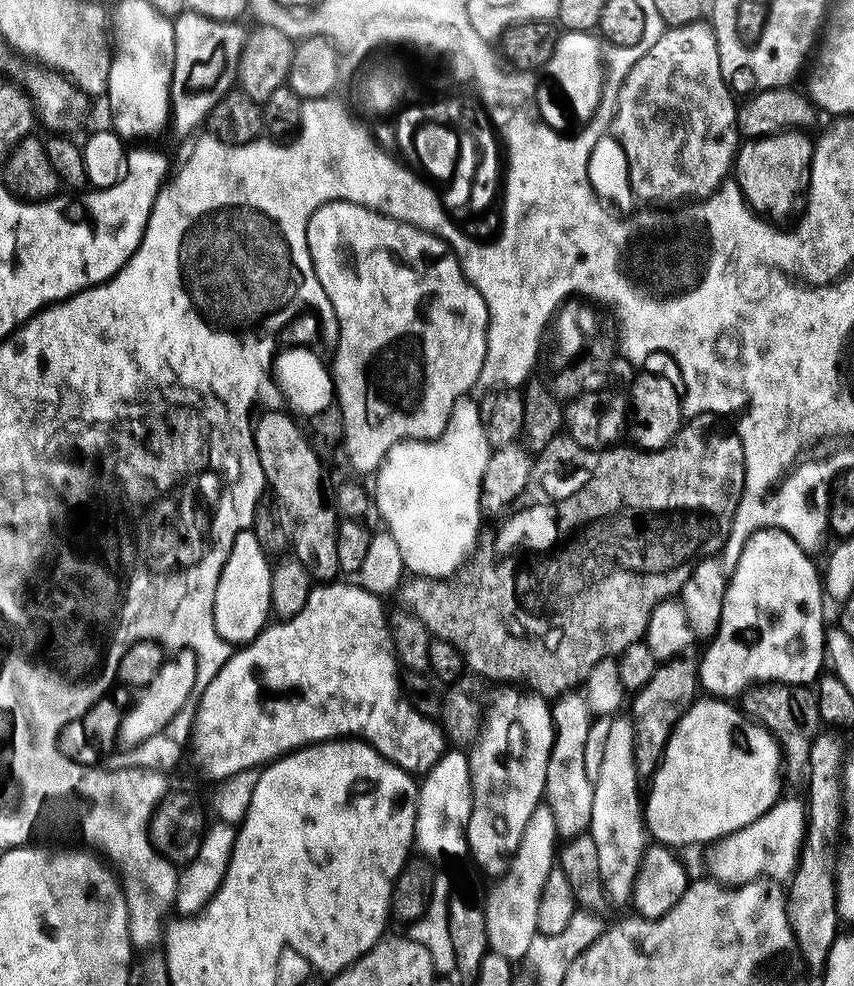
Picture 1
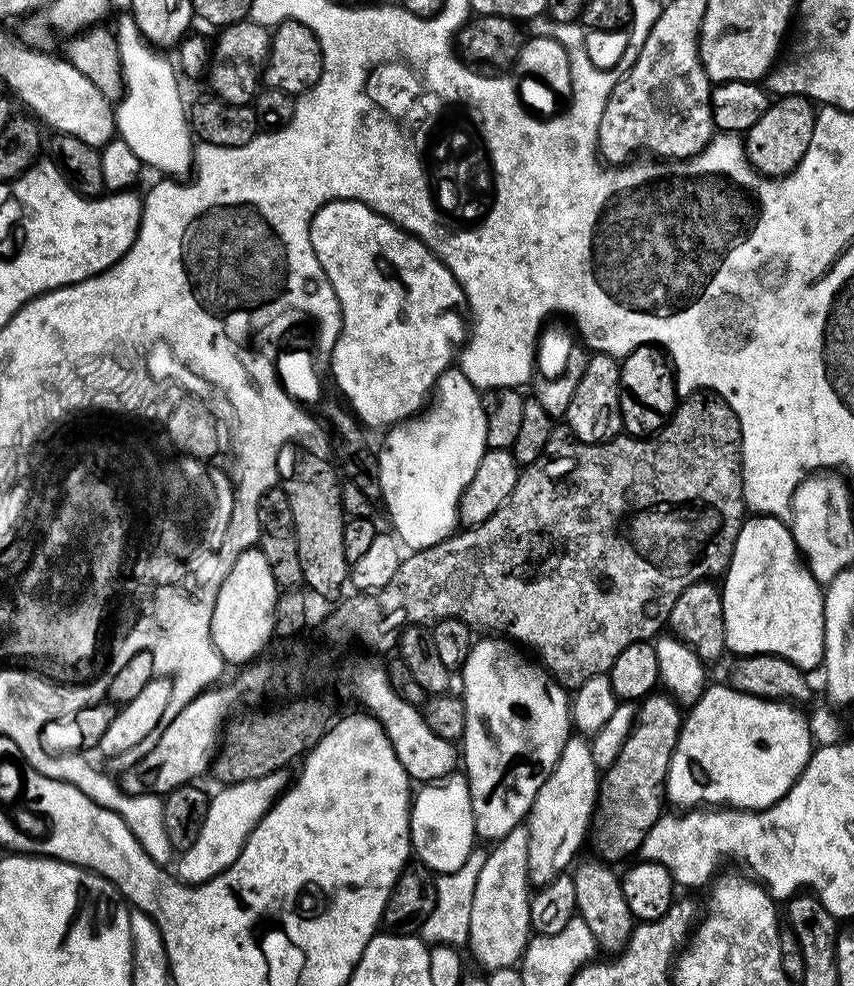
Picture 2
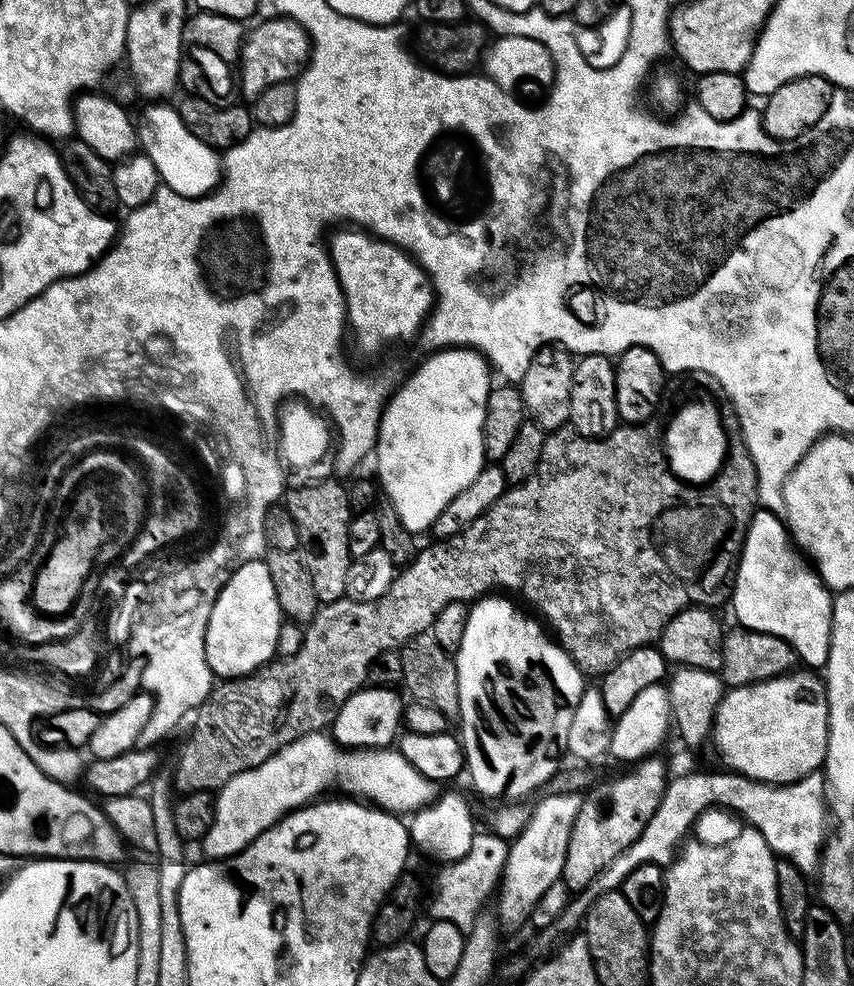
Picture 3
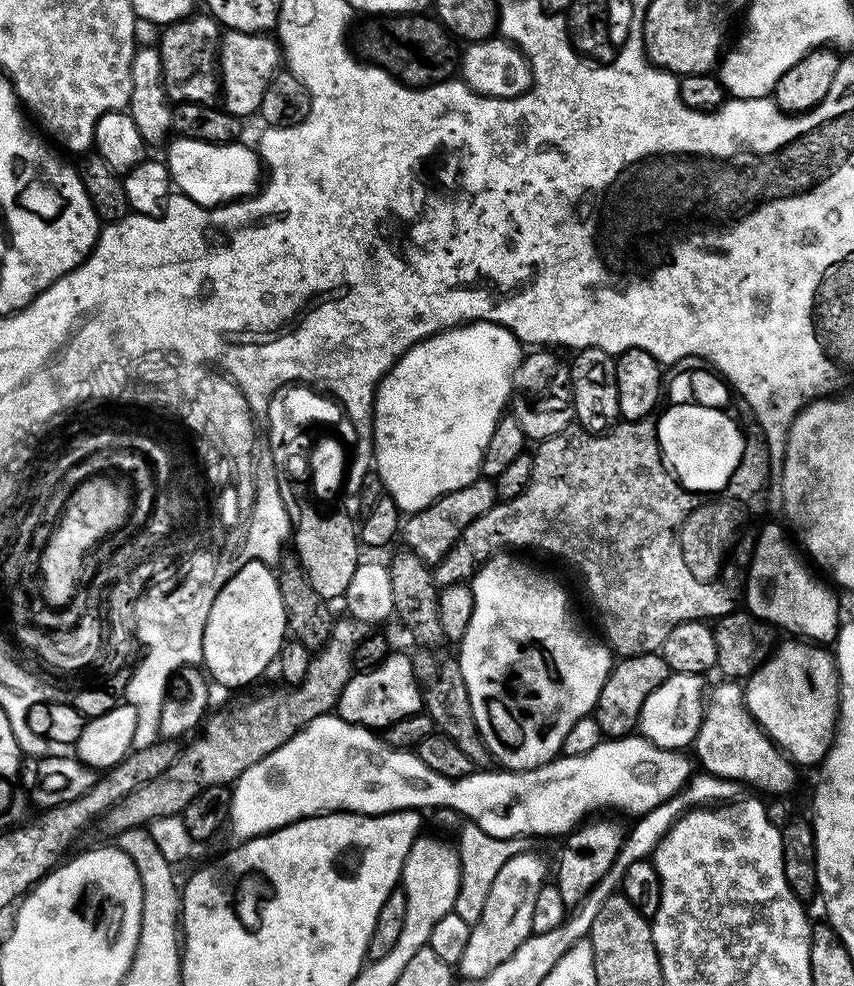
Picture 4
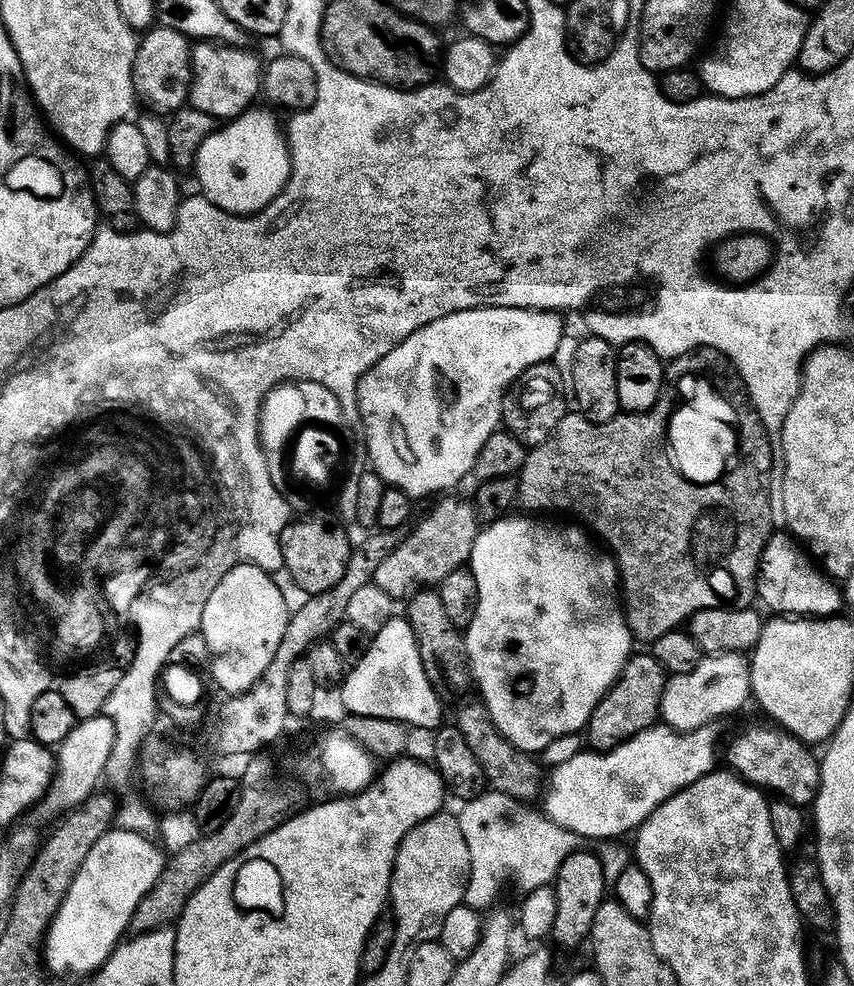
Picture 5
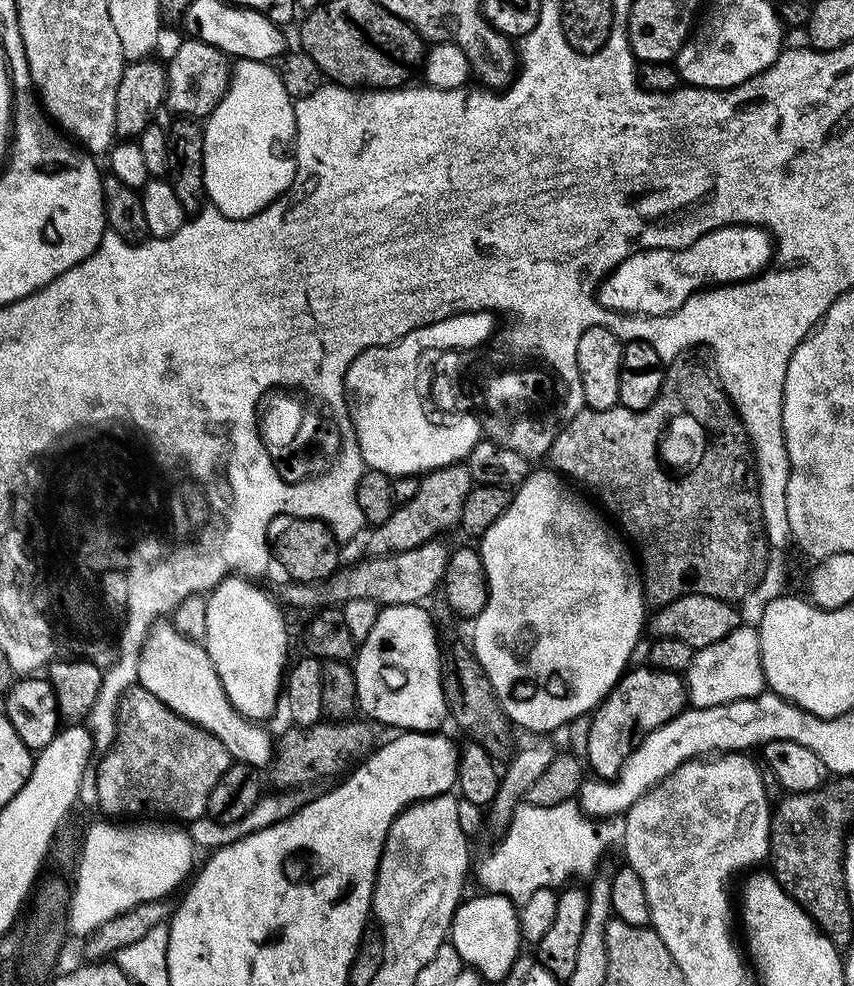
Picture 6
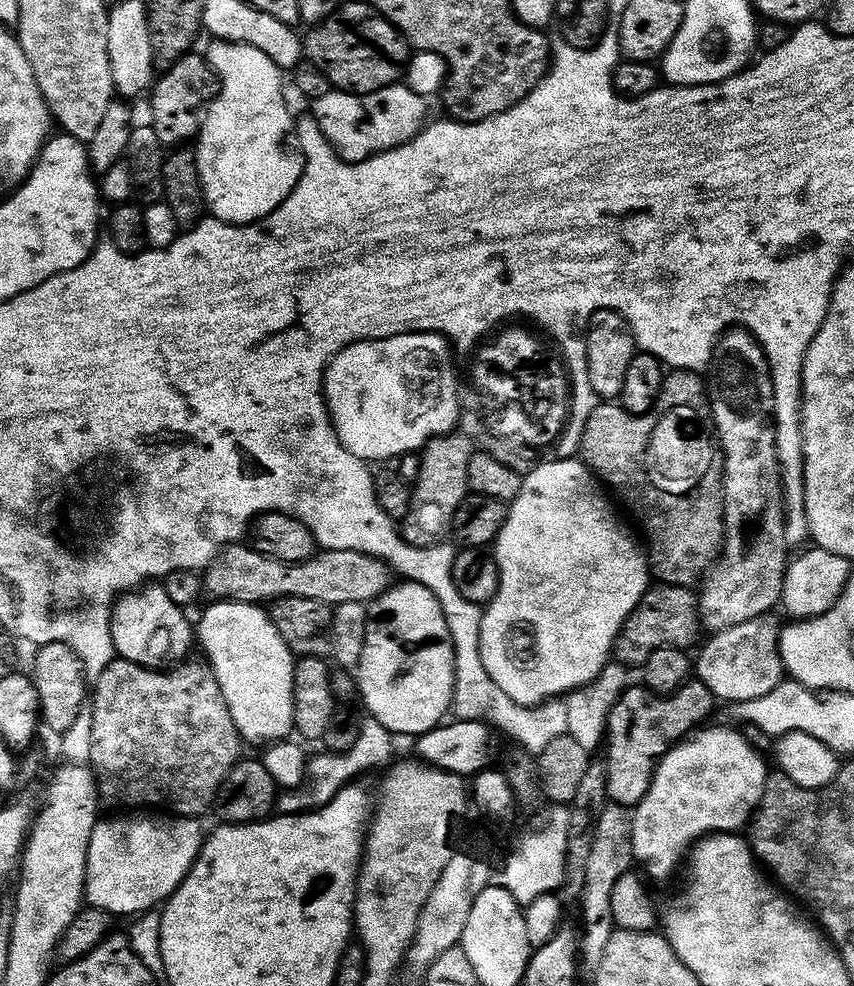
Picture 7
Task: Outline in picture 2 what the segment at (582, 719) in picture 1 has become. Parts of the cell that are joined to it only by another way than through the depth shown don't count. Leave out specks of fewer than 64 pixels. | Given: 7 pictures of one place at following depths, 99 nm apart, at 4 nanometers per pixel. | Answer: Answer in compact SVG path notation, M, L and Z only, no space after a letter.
M579 734L569 735L554 770L546 782L542 782L542 790L538 790L526 817L528 879L533 885L548 884L555 876L563 876L573 867L576 851L583 846L587 836L589 839L597 808L598 770L594 766L591 743Z

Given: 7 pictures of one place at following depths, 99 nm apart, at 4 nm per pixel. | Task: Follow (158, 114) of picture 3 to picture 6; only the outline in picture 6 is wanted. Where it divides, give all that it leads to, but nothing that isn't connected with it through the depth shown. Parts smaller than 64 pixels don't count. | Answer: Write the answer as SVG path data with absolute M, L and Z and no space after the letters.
M262 60L239 61L231 73L228 93L224 95L222 102L216 104L215 110L203 121L202 127L204 129L204 190L211 207L219 210L223 216L229 216L231 220L245 220L261 212L263 208L269 208L279 196L283 196L288 191L296 176L296 158L290 151L296 138L296 106L292 96L286 94L286 86L282 86L279 71L271 63Z

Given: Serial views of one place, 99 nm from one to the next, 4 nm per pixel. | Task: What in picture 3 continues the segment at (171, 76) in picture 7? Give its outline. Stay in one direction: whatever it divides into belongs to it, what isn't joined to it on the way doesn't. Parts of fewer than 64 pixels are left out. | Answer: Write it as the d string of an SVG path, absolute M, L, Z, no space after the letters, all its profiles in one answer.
M264 18L256 29L249 31L240 48L238 88L248 98L255 98L275 84L283 84L299 77L310 63L313 41L308 32L291 18Z

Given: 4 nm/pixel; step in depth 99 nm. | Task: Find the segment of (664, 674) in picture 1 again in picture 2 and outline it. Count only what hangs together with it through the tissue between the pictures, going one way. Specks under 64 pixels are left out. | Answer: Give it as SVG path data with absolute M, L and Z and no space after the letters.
M653 691L639 701L634 712L634 723L628 732L626 742L622 744L618 758L614 758L610 767L603 769L602 779L598 784L598 815L594 820L594 840L596 836L596 848L601 852L597 853L605 861L617 862L616 860L624 859L627 861L629 859L627 856L631 852L632 855L639 853L640 843L644 841L646 834L654 826L654 822L660 820L666 808L666 785L670 758L676 749L682 725L684 725L684 716L681 705L663 691Z

